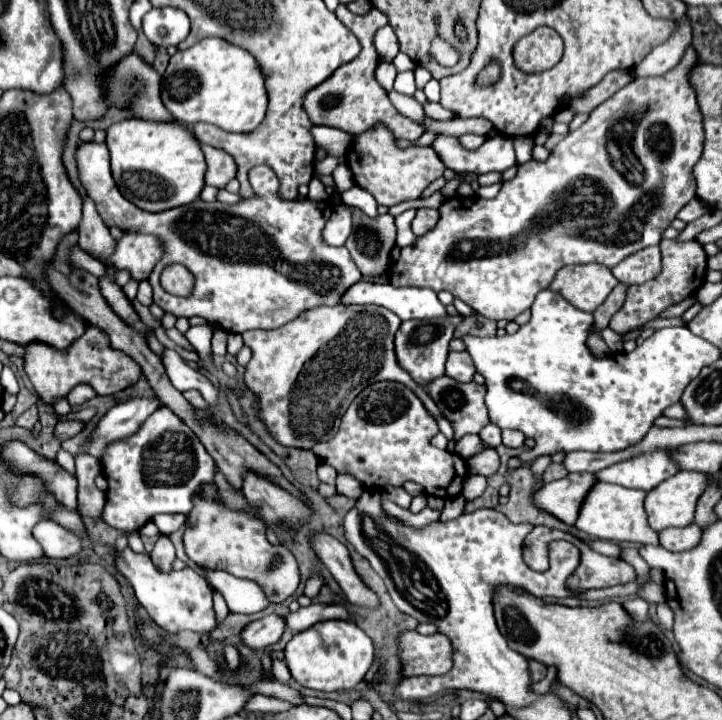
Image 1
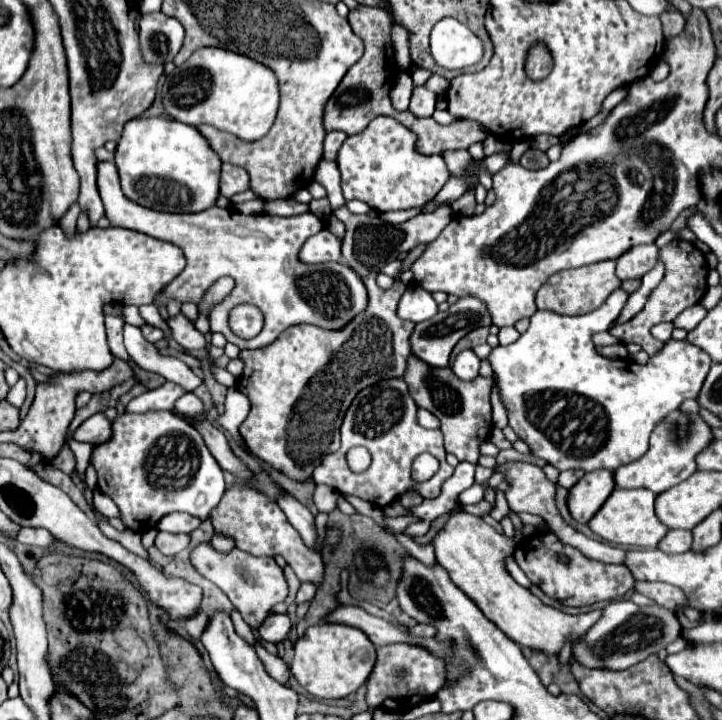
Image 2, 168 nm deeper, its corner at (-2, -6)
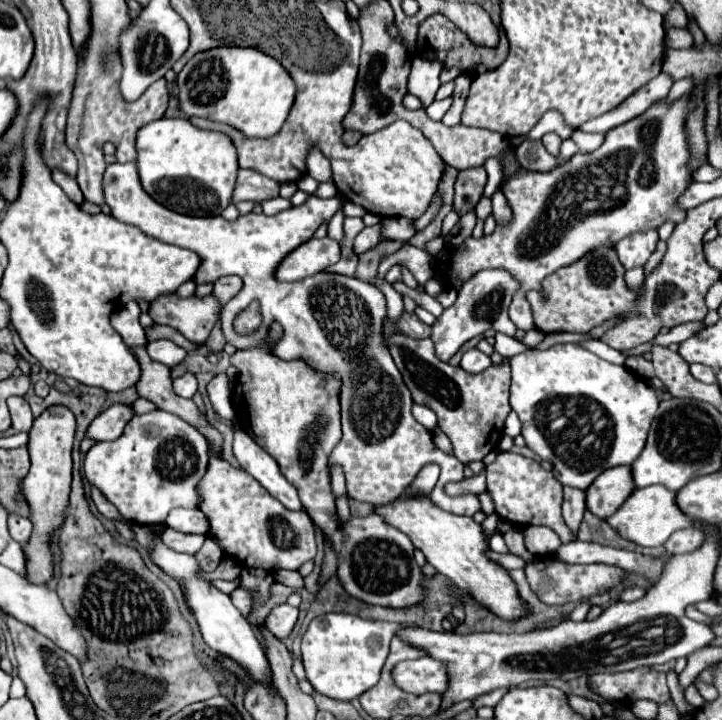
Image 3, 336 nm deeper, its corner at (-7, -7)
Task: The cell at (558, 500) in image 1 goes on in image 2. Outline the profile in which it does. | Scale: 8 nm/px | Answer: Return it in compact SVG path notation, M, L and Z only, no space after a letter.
M594 470L584 474L566 496L568 510L572 518L580 524L588 524L588 520L600 510L610 492L614 490L614 476L610 470Z

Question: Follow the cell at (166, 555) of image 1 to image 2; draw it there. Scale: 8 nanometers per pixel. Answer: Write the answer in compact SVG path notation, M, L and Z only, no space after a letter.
M158 532L156 536L156 548L166 554L166 556L174 556L180 550L184 550L190 544L190 538L186 534L168 534L168 532Z

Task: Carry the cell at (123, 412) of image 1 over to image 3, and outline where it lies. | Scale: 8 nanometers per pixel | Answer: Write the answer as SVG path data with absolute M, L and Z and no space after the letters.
M187 371L183 377L179 377L179 379L173 381L173 389L175 389L175 393L179 397L189 397L191 399L195 395L195 391L197 391L197 379L195 379L195 375Z

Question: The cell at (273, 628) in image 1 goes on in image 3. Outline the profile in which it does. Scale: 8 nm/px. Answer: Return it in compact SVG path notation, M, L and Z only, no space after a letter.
M283 603L283 605L277 605L273 607L273 611L267 615L265 619L265 627L279 639L285 639L289 637L289 633L293 631L295 627L295 621L297 621L297 609L291 607L289 603Z

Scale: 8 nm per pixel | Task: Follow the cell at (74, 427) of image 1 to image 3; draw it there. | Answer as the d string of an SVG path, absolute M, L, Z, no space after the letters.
M115 403L107 407L101 415L97 415L97 419L89 425L87 437L93 441L115 441L123 435L123 429L133 419L133 415L135 411L131 405Z

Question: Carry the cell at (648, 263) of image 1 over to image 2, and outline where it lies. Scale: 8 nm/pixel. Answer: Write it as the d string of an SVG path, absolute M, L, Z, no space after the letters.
M644 244L634 246L626 254L622 254L616 260L616 276L620 280L634 280L642 278L646 272L650 272L658 262L658 246L656 244Z

